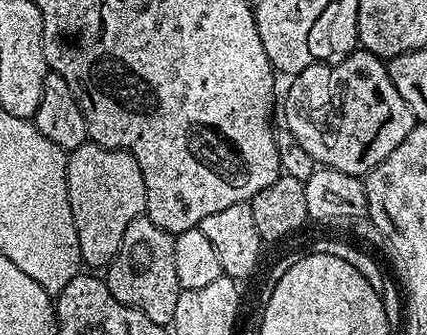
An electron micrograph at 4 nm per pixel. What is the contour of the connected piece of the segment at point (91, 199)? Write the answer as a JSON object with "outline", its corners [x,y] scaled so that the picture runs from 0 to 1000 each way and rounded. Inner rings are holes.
{"outline":[[[204,421],[159,454],[157,588],[166,600],[166,648],[176,648],[176,696],[185,696],[192,788],[208,803],[253,800],[269,755],[279,755],[297,672],[340,639],[340,555],[326,481],[295,451]]]}

